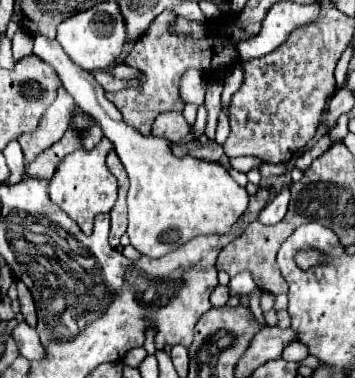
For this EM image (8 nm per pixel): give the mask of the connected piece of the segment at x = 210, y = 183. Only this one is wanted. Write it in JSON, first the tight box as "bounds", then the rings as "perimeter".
{"bounds":[33,36,249,258],"perimeter":[[[37,36],[33,54],[39,56],[43,62],[49,62],[57,70],[65,90],[73,96],[75,104],[99,122],[105,138],[111,140],[119,160],[123,162],[131,180],[131,188],[127,194],[127,236],[131,238],[131,246],[135,250],[149,258],[161,258],[197,236],[221,236],[231,230],[231,226],[247,208],[249,194],[229,176],[229,172],[219,162],[197,160],[193,156],[177,158],[171,154],[169,142],[165,142],[163,138],[141,136],[135,128],[125,124],[121,112],[105,98],[105,90],[95,82],[93,74],[79,68],[65,54],[57,40]]]}

